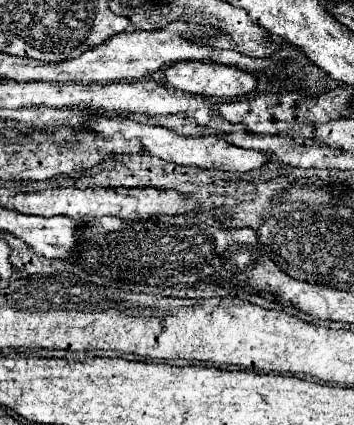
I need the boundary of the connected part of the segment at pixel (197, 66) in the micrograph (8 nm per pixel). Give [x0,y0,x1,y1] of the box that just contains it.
[166,61,256,97]

